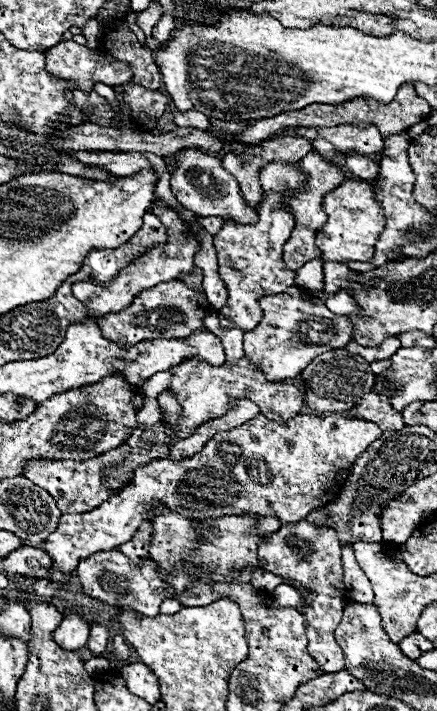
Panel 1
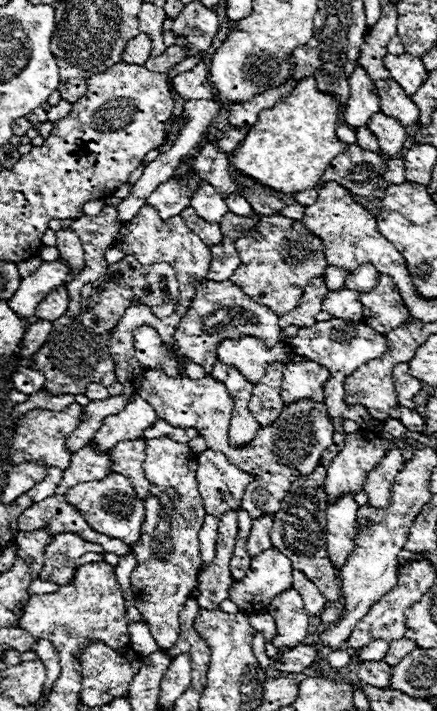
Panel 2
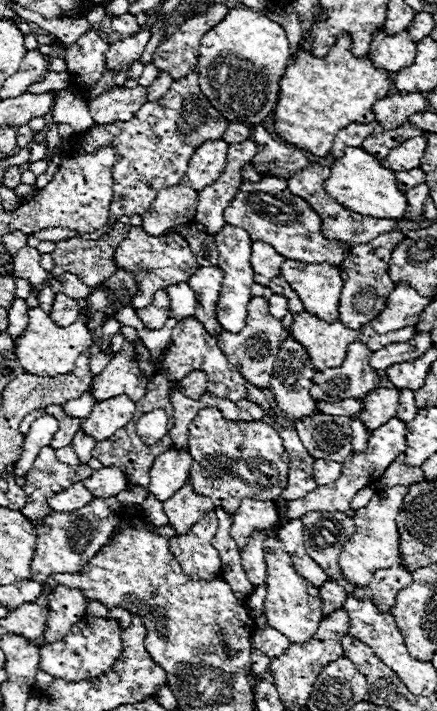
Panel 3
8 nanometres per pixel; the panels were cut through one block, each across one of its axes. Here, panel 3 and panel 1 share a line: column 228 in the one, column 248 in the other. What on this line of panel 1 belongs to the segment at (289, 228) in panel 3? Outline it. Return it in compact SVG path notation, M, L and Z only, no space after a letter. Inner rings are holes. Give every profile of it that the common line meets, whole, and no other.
M186 148L186 150L178 152L174 158L176 160L172 162L170 188L184 208L192 210L196 216L222 216L222 218L230 218L238 224L256 224L258 222L256 210L248 208L236 178L230 176L222 168L222 162L218 158L202 154L194 148Z

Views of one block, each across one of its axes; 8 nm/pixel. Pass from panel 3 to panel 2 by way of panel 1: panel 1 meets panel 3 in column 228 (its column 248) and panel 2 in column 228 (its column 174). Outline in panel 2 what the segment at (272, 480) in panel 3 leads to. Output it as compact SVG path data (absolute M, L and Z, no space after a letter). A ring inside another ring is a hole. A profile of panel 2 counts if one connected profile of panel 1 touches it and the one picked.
M204 450L198 454L198 490L204 498L206 512L210 516L222 516L230 510L238 510L246 486L254 480L248 472L240 470L222 452Z

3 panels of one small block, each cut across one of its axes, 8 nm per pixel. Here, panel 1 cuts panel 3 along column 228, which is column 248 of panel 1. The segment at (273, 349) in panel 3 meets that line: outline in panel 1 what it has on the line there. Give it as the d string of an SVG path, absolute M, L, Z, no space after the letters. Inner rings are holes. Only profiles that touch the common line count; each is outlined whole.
M290 286L286 292L260 298L264 310L262 322L244 334L244 356L258 364L266 380L286 380L296 378L314 356L320 352L330 352L332 348L344 348L352 336L352 324L346 316L332 314L320 298L300 292L300 288Z

